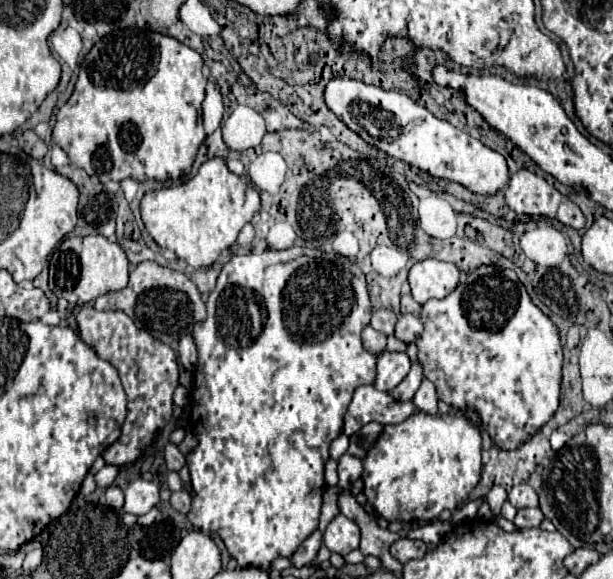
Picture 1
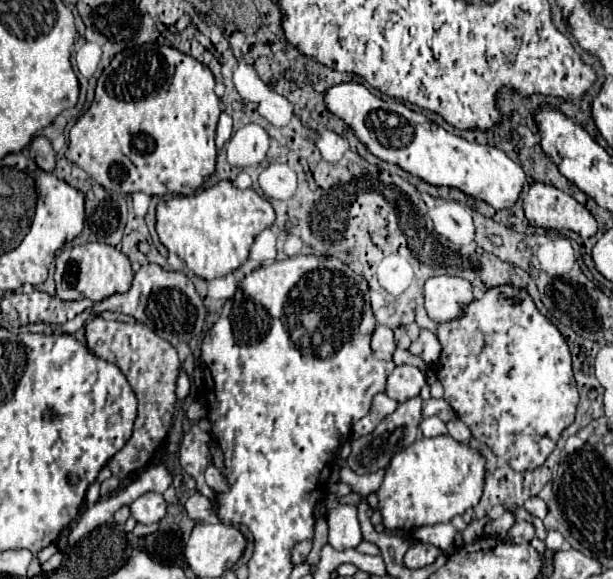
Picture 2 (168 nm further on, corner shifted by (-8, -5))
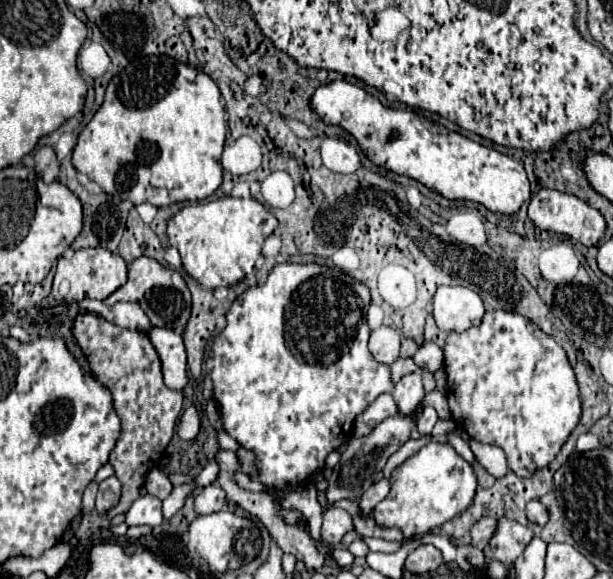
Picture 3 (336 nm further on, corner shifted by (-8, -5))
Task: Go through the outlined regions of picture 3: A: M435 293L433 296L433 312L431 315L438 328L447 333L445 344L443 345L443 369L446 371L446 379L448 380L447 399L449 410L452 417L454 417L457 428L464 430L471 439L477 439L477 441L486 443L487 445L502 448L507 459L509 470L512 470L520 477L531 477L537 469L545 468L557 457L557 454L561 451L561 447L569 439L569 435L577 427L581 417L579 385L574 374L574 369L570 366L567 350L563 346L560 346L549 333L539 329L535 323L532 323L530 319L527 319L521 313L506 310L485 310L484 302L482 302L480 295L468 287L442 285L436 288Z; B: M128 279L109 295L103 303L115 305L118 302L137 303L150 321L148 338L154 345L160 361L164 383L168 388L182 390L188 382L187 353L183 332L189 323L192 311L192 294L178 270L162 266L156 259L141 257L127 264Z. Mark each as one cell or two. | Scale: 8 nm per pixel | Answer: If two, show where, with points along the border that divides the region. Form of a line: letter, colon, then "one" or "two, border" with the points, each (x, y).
A: two, border (485, 310), (481, 321), (476, 325), (469, 326), (465, 330), (451, 330), (447, 334)
B: two, border (151, 327), (169, 328), (182, 334)

